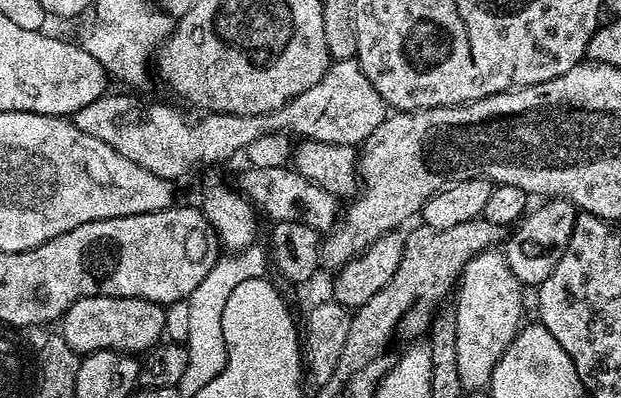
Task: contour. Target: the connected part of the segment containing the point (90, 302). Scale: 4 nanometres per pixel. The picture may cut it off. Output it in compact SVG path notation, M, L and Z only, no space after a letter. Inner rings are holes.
M81 298L72 302L59 319L59 333L82 356L100 350L117 350L120 354L144 355L162 341L166 307L142 298Z

